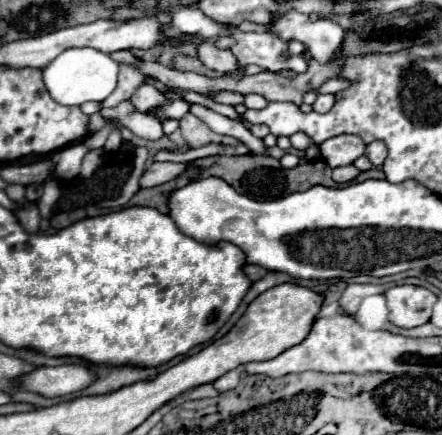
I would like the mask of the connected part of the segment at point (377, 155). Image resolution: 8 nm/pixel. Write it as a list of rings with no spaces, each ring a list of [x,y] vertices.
[[[374,141],[372,145],[366,145],[364,154],[370,159],[372,165],[378,168],[386,159],[386,145],[382,141]]]

